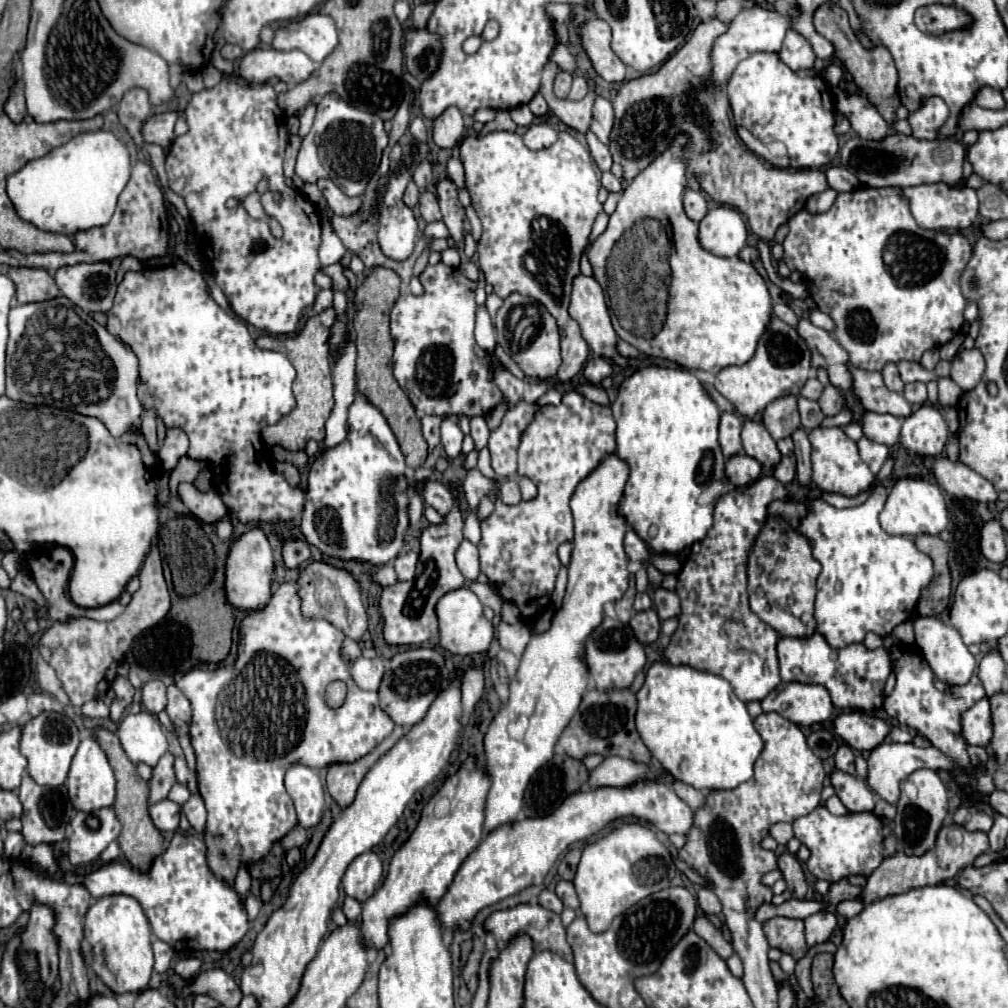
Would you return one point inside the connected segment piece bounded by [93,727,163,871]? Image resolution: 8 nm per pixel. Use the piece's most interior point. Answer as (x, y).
(140, 841)

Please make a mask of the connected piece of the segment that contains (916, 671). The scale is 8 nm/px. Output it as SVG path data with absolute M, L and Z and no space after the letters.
M893 645L889 649L889 659L891 659L891 669L897 677L897 685L883 703L885 713L897 719L901 727L911 727L919 735L927 737L939 751L955 759L959 767L969 767L969 755L967 755L967 743L963 737L961 715L985 695L979 675L975 673L965 685L947 685L947 691L939 691L935 687L937 675L931 671L929 663L925 661L917 645Z

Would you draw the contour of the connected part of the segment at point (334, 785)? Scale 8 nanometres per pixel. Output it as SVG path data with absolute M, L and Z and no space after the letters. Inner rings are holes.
M395 727L395 731L375 751L371 751L371 755L365 755L363 759L359 759L355 763L335 763L335 765L329 767L327 791L341 809L345 809L345 807L349 807L353 803L355 793L357 793L363 777L371 769L371 765L381 755L385 755L405 735L405 731L407 731L405 727Z

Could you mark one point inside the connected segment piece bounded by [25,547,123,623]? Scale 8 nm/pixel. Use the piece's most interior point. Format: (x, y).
(50, 570)

